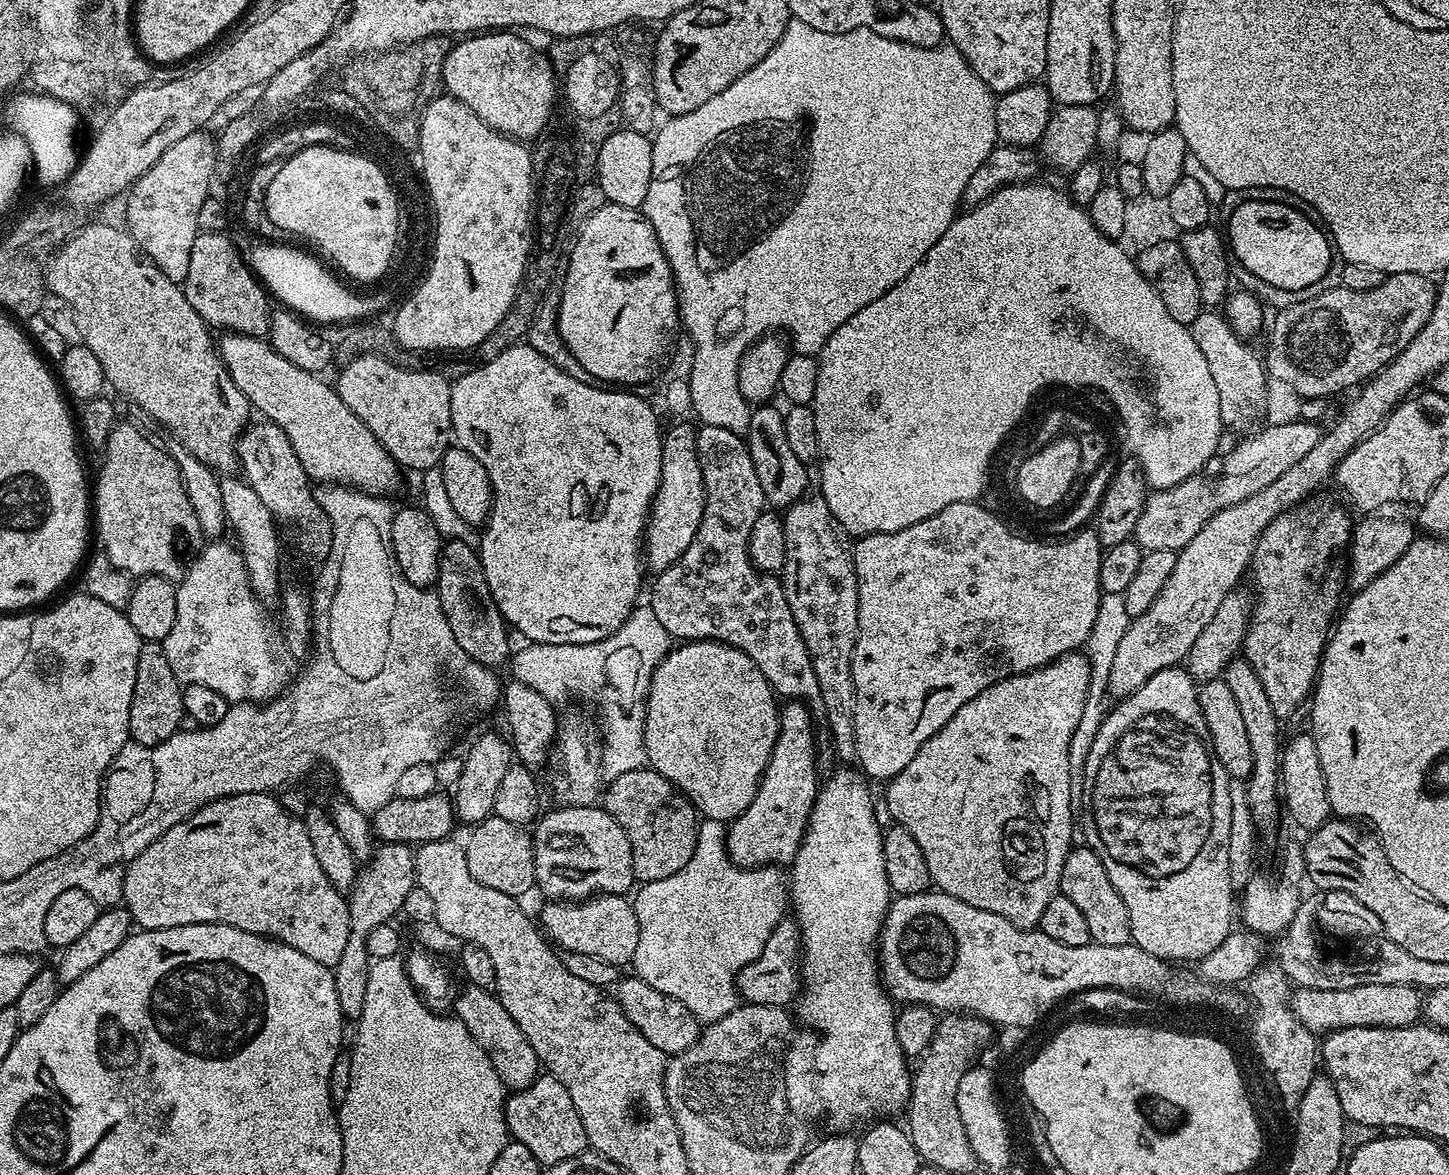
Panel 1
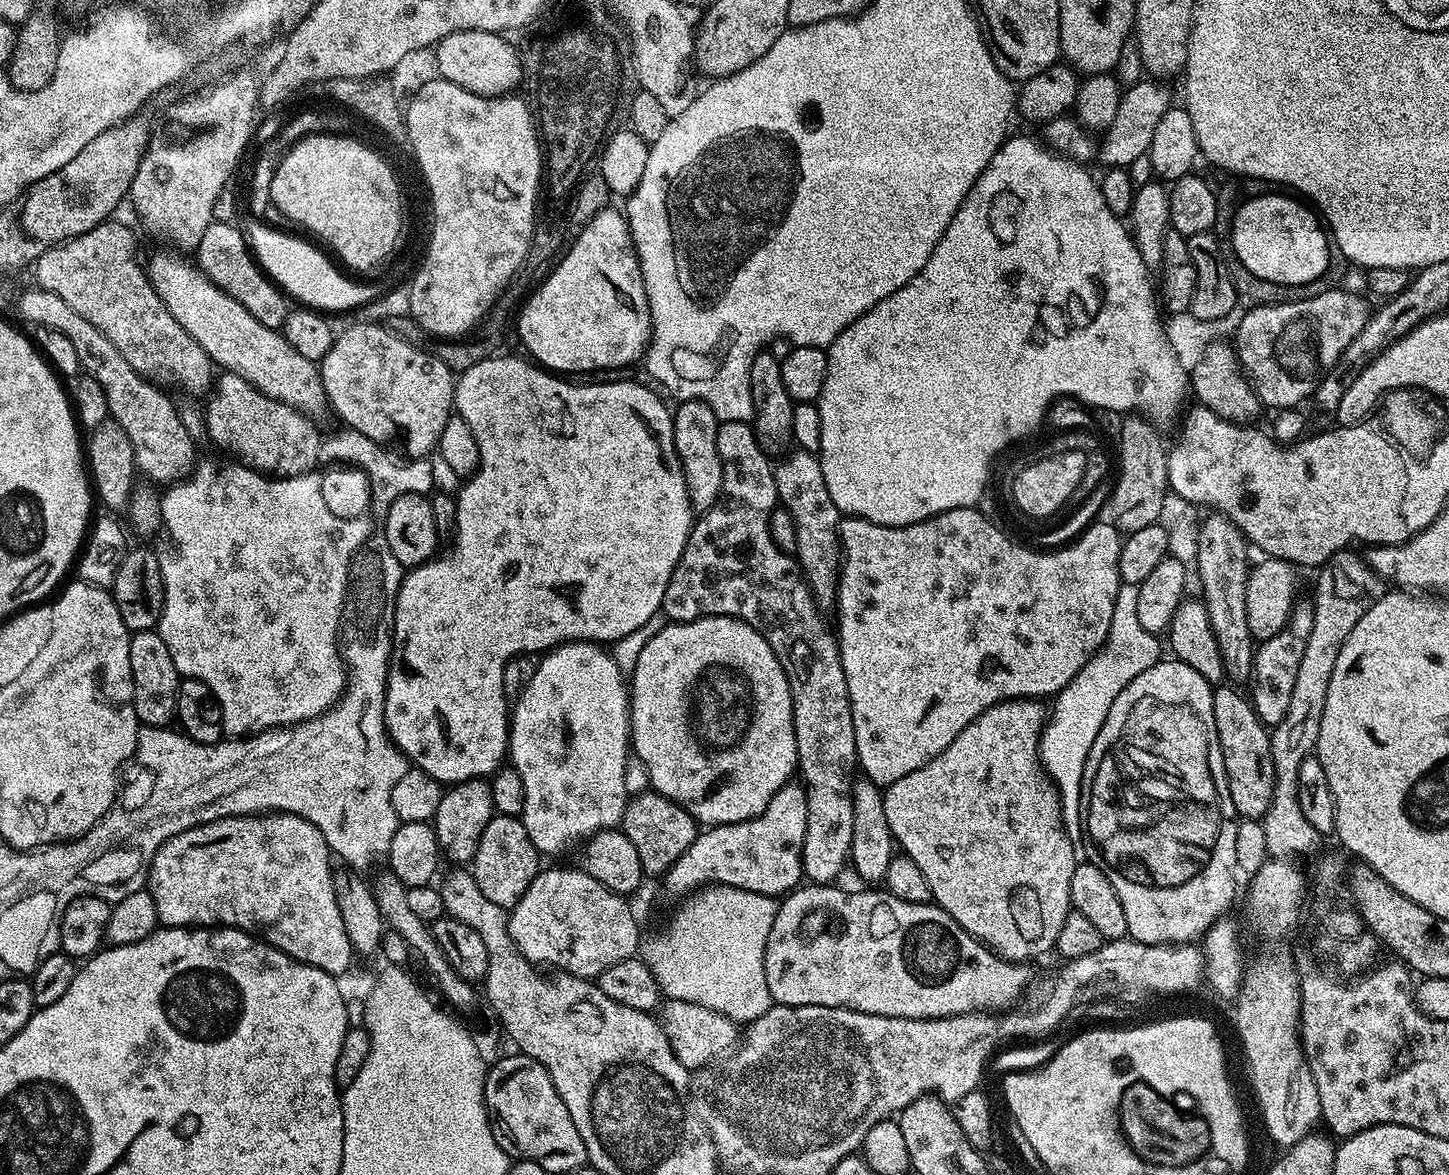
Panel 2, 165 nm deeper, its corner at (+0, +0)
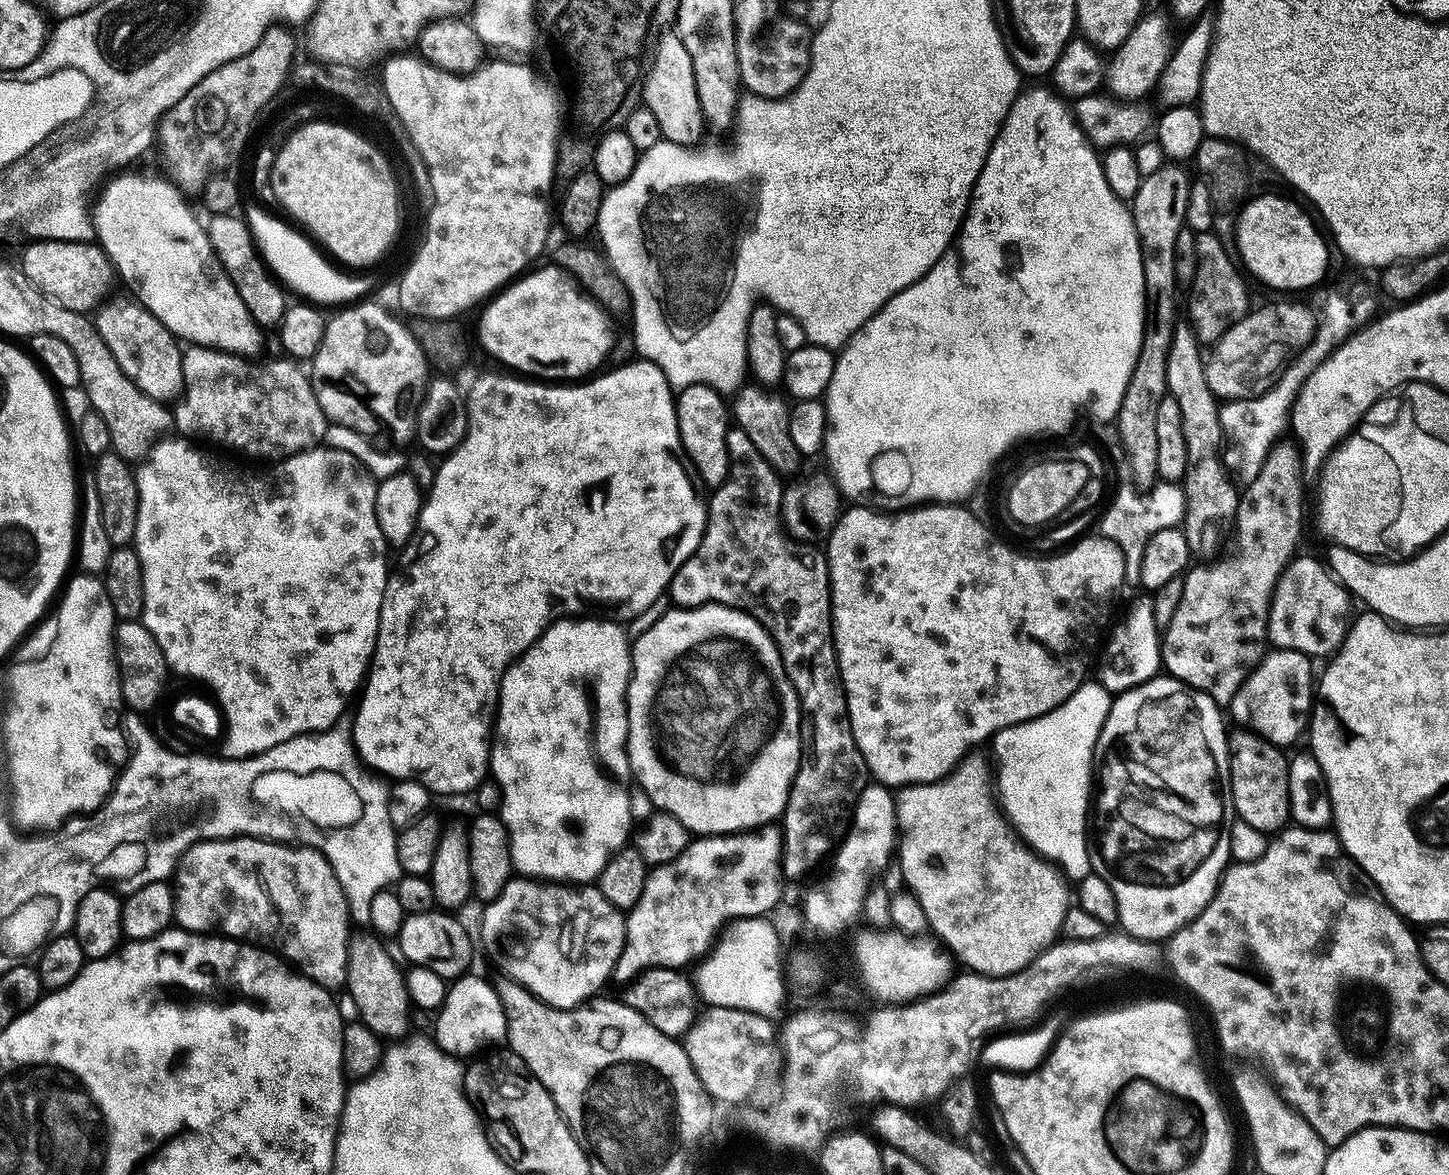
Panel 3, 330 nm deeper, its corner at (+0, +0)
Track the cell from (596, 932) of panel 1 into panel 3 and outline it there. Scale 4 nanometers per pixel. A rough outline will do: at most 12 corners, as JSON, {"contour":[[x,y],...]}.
{"contour":[[513,878],[484,952],[552,1008],[591,1001],[626,916],[596,886]]}

